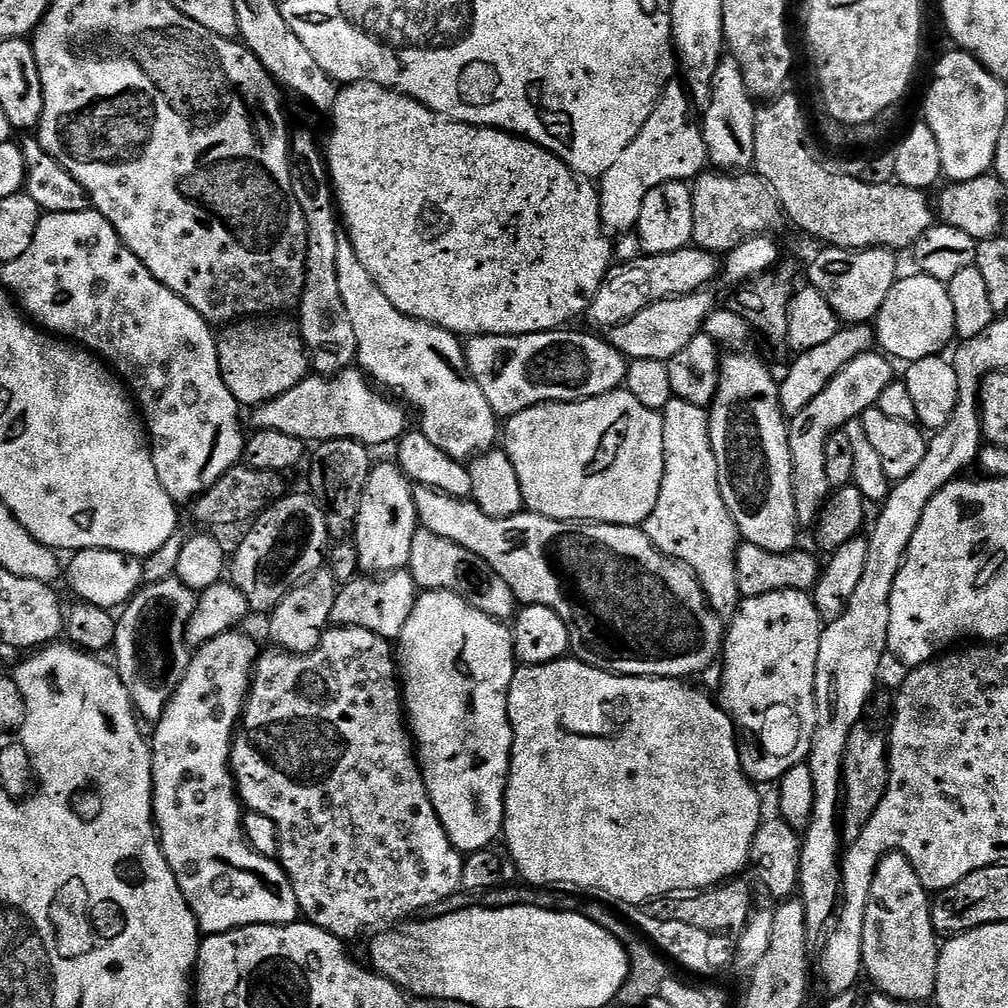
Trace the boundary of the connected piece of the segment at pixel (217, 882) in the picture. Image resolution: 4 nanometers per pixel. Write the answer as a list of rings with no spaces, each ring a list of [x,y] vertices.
[[[233,630],[214,638],[210,642],[199,645],[191,653],[188,661],[188,669],[182,678],[182,682],[174,690],[162,718],[155,721],[156,728],[150,732],[150,747],[152,750],[152,811],[154,823],[158,833],[160,848],[164,851],[166,862],[170,870],[176,875],[178,886],[198,922],[201,933],[213,936],[229,932],[242,926],[258,926],[259,924],[295,924],[301,919],[302,913],[298,906],[298,898],[294,894],[294,886],[290,878],[285,874],[279,859],[263,856],[255,851],[249,840],[244,835],[244,817],[240,797],[236,791],[236,778],[232,775],[232,741],[238,731],[241,716],[244,714],[244,705],[248,703],[248,689],[252,687],[252,677],[256,671],[258,651],[256,644],[244,633],[244,630]]]

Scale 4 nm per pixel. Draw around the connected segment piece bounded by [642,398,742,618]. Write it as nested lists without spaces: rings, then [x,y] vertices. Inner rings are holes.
[[[673,398],[662,409],[662,415],[664,477],[658,502],[642,527],[662,555],[695,572],[708,596],[708,606],[722,618],[728,618],[740,607],[742,599],[736,573],[736,549],[740,547],[742,537],[726,502],[722,502],[718,462],[710,442],[708,412]]]

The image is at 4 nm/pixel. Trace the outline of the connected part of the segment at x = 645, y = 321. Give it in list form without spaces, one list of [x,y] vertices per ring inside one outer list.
[[[711,291],[692,292],[689,296],[675,296],[657,304],[646,306],[634,318],[607,329],[606,339],[629,361],[663,360],[667,362],[683,350],[690,338],[701,335],[703,320],[714,309]]]

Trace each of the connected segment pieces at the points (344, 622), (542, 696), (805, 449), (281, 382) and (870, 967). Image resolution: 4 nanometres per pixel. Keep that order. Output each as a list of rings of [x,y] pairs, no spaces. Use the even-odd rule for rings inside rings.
[[[401,570],[381,575],[379,578],[357,578],[337,591],[332,624],[346,628],[361,628],[378,634],[389,642],[399,641],[402,626],[416,605],[418,589],[411,572]]]
[[[565,658],[565,659],[563,659],[563,660],[555,660],[555,661],[554,661],[554,662],[550,662],[550,663],[549,663],[549,664],[529,664],[529,665],[527,665],[527,666],[520,666],[520,667],[517,667],[517,670],[516,670],[516,673],[515,673],[515,674],[514,674],[514,678],[513,678],[513,679],[512,679],[512,681],[511,681],[511,682],[510,682],[510,690],[509,690],[509,691],[508,691],[508,721],[510,721],[510,723],[512,723],[512,761],[511,761],[511,762],[510,762],[510,766],[509,766],[509,767],[508,767],[508,785],[507,785],[507,786],[506,786],[506,790],[505,790],[505,791],[504,791],[504,826],[503,826],[503,829],[502,829],[502,840],[503,840],[503,843],[505,843],[505,842],[506,842],[506,843],[508,843],[508,852],[509,852],[509,853],[508,853],[508,852],[507,852],[507,855],[508,855],[508,856],[509,856],[509,857],[510,857],[510,860],[511,860],[511,856],[510,856],[510,855],[512,855],[512,860],[513,860],[513,862],[514,862],[514,863],[516,863],[516,868],[517,868],[517,870],[518,870],[518,871],[520,871],[520,872],[521,872],[521,874],[522,874],[522,875],[524,875],[524,876],[525,876],[525,878],[526,878],[526,879],[528,879],[528,880],[525,880],[525,881],[527,881],[527,883],[528,883],[528,884],[529,884],[529,885],[532,885],[532,886],[541,886],[541,885],[540,885],[540,884],[552,884],[552,885],[548,885],[548,886],[571,886],[571,887],[572,887],[572,888],[573,888],[573,889],[576,889],[576,888],[589,888],[589,890],[590,890],[590,891],[592,891],[592,892],[589,892],[589,893],[592,893],[592,894],[599,894],[599,895],[600,895],[600,896],[601,896],[601,897],[604,897],[604,896],[609,896],[609,898],[608,898],[608,897],[604,897],[604,898],[607,898],[607,899],[608,899],[608,900],[609,900],[609,901],[612,901],[612,900],[621,900],[621,902],[622,902],[622,903],[624,903],[624,904],[628,904],[628,905],[627,905],[627,906],[639,906],[639,905],[641,905],[641,904],[651,904],[651,903],[653,903],[653,902],[656,902],[656,901],[659,901],[659,900],[660,900],[660,899],[661,899],[661,898],[668,898],[668,897],[671,897],[671,896],[672,896],[672,895],[673,895],[673,894],[699,894],[699,893],[701,893],[701,892],[703,892],[703,891],[705,891],[705,890],[707,890],[707,889],[710,889],[710,888],[714,888],[714,887],[717,887],[717,886],[719,886],[719,885],[721,885],[721,884],[723,884],[723,883],[725,883],[725,882],[727,882],[727,881],[729,881],[729,880],[731,880],[731,879],[733,879],[733,878],[736,878],[736,877],[739,877],[739,876],[740,876],[740,875],[741,875],[741,873],[743,873],[743,872],[740,872],[740,871],[742,871],[742,870],[743,870],[743,868],[744,868],[744,867],[746,867],[746,866],[748,866],[748,867],[749,867],[749,864],[750,864],[750,861],[751,861],[751,859],[752,859],[752,843],[753,843],[753,842],[754,842],[754,840],[755,840],[755,834],[756,834],[756,832],[757,832],[757,830],[758,830],[758,829],[759,829],[759,828],[760,828],[760,826],[761,826],[761,823],[762,823],[762,815],[761,815],[761,816],[760,816],[760,796],[759,796],[759,794],[758,794],[758,793],[756,793],[756,792],[759,792],[759,791],[758,791],[758,788],[757,788],[757,785],[755,785],[755,784],[753,784],[753,783],[752,783],[752,781],[751,781],[751,780],[749,780],[749,778],[748,778],[748,775],[746,775],[746,773],[744,773],[744,771],[743,771],[743,770],[742,770],[742,766],[741,766],[741,765],[740,765],[740,745],[739,745],[739,743],[738,743],[738,733],[737,733],[737,731],[736,731],[736,728],[735,728],[735,727],[734,727],[734,725],[733,725],[733,724],[732,724],[732,719],[730,719],[730,717],[729,717],[729,716],[728,716],[728,715],[726,715],[726,714],[725,714],[725,713],[724,713],[724,710],[723,710],[723,708],[721,708],[721,707],[720,707],[720,705],[719,705],[719,703],[717,703],[717,701],[716,701],[716,700],[715,700],[715,699],[713,699],[713,697],[712,697],[712,700],[711,700],[711,698],[710,698],[710,697],[708,697],[708,696],[707,696],[707,694],[706,694],[706,693],[704,693],[704,692],[699,692],[699,690],[698,690],[698,689],[696,689],[696,688],[691,688],[691,686],[690,686],[690,685],[688,685],[688,684],[691,684],[691,683],[688,683],[688,682],[685,682],[685,681],[684,681],[684,680],[683,680],[683,679],[680,679],[680,678],[661,678],[661,677],[659,677],[659,676],[619,676],[619,675],[618,675],[618,674],[617,674],[617,673],[616,673],[616,672],[607,672],[607,671],[606,671],[606,670],[602,670],[602,669],[601,669],[601,668],[595,668],[595,667],[594,667],[594,666],[590,666],[590,665],[589,665],[589,664],[584,664],[584,663],[583,663],[583,662],[582,662],[582,661],[580,661],[580,660],[577,660],[577,659],[575,659],[575,658]]]
[[[879,351],[863,352],[862,355],[854,358],[854,362],[850,362],[834,377],[830,386],[826,386],[826,390],[822,390],[822,394],[818,394],[818,398],[814,398],[810,402],[810,406],[806,406],[806,410],[802,410],[797,416],[791,417],[788,426],[788,441],[792,455],[792,489],[794,490],[794,510],[796,511],[797,525],[815,525],[820,519],[824,505],[828,503],[830,489],[826,482],[826,454],[824,451],[830,434],[841,431],[848,421],[863,416],[867,408],[874,408],[879,405],[882,390],[886,390],[886,386],[890,386],[894,379],[892,365],[894,365],[893,361]]]
[[[244,318],[239,322],[229,323],[219,333],[216,349],[218,350],[220,372],[224,375],[226,386],[230,394],[234,394],[234,398],[242,406],[248,406],[248,404],[259,406],[267,400],[278,398],[286,394],[286,390],[302,383],[304,377],[310,372],[308,349],[304,346],[299,327],[295,323],[287,324],[284,318]]]
[[[889,852],[880,860],[870,886],[864,919],[864,972],[883,995],[910,1006],[927,1000],[929,1003],[936,994],[941,945],[936,927],[932,925],[932,902],[933,897],[922,886],[920,875],[902,853]]]

